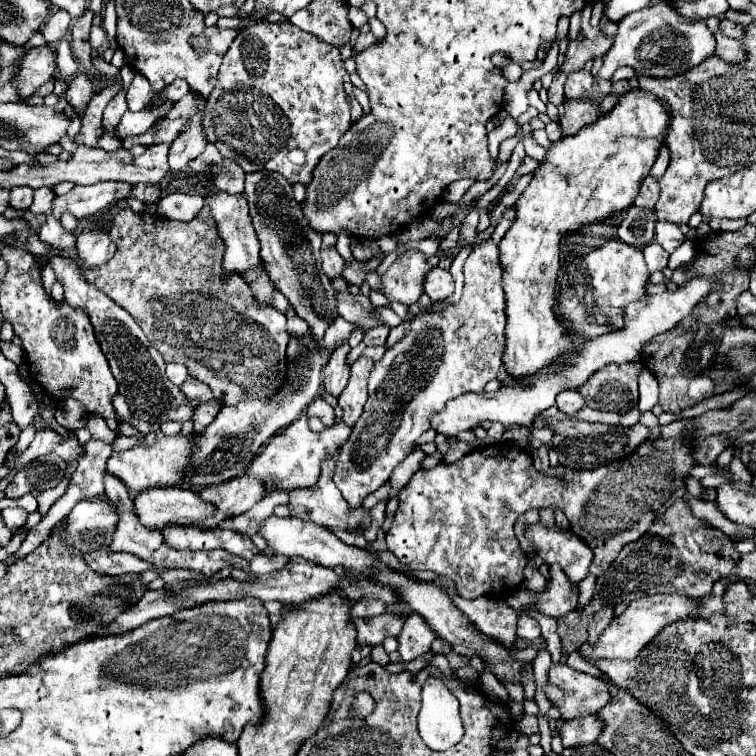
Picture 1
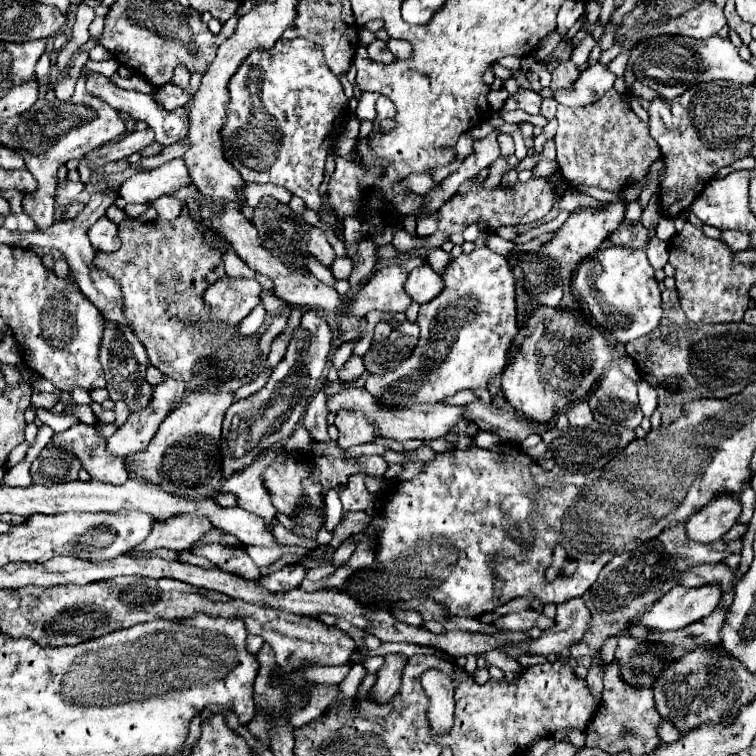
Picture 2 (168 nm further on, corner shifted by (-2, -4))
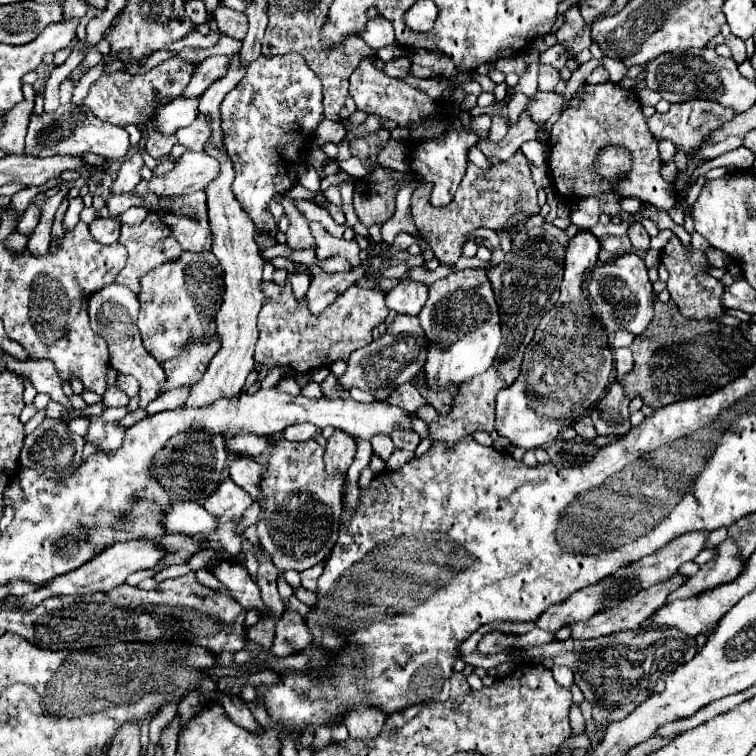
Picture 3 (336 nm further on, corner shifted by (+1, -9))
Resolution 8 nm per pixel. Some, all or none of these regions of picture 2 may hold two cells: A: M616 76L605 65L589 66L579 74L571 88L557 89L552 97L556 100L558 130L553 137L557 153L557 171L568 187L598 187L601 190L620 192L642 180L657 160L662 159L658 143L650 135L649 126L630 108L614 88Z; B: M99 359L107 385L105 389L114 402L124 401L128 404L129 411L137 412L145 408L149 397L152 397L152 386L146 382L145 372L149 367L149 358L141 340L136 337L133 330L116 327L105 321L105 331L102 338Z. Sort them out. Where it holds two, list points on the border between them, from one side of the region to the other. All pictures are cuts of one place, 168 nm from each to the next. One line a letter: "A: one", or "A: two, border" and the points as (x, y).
A: two, border (612, 87), (593, 102), (583, 106), (570, 107), (563, 104), (559, 105)
B: one

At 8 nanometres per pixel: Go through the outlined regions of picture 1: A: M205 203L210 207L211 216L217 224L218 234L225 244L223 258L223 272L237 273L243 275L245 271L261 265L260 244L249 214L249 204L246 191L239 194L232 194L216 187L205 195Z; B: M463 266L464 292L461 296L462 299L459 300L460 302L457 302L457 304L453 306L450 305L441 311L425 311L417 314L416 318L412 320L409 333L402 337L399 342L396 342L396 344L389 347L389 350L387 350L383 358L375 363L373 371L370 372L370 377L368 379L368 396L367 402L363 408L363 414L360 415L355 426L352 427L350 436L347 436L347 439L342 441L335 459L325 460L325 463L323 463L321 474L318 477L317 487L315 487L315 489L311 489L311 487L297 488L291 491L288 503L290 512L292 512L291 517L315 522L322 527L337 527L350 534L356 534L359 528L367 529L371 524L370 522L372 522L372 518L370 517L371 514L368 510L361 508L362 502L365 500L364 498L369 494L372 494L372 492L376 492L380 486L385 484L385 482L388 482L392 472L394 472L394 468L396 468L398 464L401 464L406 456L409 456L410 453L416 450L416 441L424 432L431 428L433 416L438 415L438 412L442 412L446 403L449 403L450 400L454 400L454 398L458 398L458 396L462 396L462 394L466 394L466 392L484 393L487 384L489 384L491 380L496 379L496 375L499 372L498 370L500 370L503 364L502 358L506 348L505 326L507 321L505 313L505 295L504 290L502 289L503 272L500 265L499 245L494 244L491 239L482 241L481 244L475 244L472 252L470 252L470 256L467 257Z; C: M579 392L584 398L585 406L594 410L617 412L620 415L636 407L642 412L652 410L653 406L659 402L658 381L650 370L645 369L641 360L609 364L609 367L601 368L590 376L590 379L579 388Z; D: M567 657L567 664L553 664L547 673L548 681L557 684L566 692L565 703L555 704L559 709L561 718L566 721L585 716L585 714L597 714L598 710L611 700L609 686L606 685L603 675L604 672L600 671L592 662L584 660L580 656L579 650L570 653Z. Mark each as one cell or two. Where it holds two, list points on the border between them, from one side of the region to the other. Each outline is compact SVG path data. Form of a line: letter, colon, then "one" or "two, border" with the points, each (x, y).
A: one
B: two, border (335, 459), (332, 478), (338, 492), (351, 507), (360, 507)
C: two, border (644, 368), (637, 378), (637, 406)
D: two, border (567, 665), (591, 675), (603, 677)

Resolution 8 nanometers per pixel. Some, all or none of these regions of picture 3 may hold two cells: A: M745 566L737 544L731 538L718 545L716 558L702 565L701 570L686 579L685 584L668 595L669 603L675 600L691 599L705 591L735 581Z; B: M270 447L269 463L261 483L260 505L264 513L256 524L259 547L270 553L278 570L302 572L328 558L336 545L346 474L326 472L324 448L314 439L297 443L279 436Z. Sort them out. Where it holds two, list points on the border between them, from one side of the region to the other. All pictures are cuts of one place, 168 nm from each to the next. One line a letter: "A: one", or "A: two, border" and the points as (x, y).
A: one
B: one

